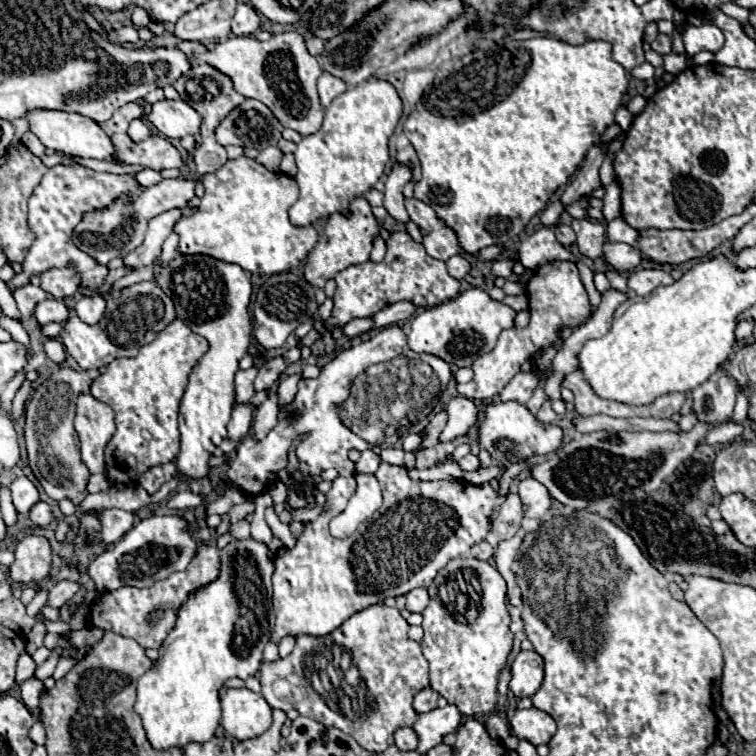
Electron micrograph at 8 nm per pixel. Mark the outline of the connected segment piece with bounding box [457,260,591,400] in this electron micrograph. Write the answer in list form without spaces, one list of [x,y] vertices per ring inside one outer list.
[[[555,260],[555,262],[539,266],[527,282],[527,298],[529,298],[529,314],[531,314],[529,326],[511,328],[511,330],[501,332],[499,342],[493,348],[493,352],[487,352],[473,362],[473,372],[475,372],[473,380],[457,386],[457,392],[461,396],[465,396],[469,400],[471,398],[473,400],[495,398],[509,384],[509,380],[521,372],[523,362],[527,362],[531,358],[539,358],[545,348],[549,348],[557,342],[561,330],[581,326],[591,316],[591,304],[589,304],[585,286],[579,278],[579,270],[577,270],[575,262]]]

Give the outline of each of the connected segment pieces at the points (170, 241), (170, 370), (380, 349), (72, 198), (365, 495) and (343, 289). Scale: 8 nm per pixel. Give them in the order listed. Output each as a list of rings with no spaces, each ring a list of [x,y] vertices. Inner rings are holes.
[[[172,232],[170,237],[168,237],[162,246],[162,251],[160,255],[160,265],[167,266],[169,262],[175,257],[176,251],[178,249],[179,237],[175,232]]]
[[[181,320],[171,322],[157,338],[139,350],[135,358],[117,358],[107,372],[93,380],[91,396],[109,404],[115,412],[117,432],[107,444],[107,476],[113,484],[133,486],[137,468],[171,462],[179,450],[177,412],[187,386],[187,378],[197,360],[207,352],[209,344],[191,332]]]
[[[393,324],[393,326],[379,330],[371,340],[343,350],[337,358],[333,358],[329,364],[323,366],[321,374],[315,380],[299,380],[299,392],[297,392],[293,404],[287,406],[285,410],[281,410],[279,424],[261,442],[255,442],[249,436],[247,440],[243,440],[239,444],[233,460],[229,462],[227,480],[231,484],[239,486],[245,496],[263,494],[269,490],[269,484],[277,478],[277,472],[287,466],[291,448],[295,450],[295,456],[299,458],[299,462],[307,462],[311,466],[319,464],[319,472],[323,472],[327,468],[335,468],[339,474],[355,474],[353,472],[355,464],[347,456],[349,450],[351,448],[365,450],[365,448],[373,446],[369,442],[365,442],[363,438],[357,438],[357,434],[353,434],[341,422],[339,406],[341,406],[341,402],[345,402],[345,398],[349,398],[353,380],[357,378],[357,374],[361,374],[361,370],[365,370],[365,366],[387,362],[389,358],[400,355],[409,356],[409,358],[420,357],[413,350],[409,350],[403,328]],[[243,476],[245,476],[245,484],[243,484]]]
[[[57,164],[45,172],[41,182],[37,184],[35,192],[29,198],[29,216],[27,224],[31,226],[35,240],[33,246],[29,248],[29,254],[23,260],[23,272],[15,274],[7,286],[11,292],[17,288],[29,284],[31,276],[43,274],[49,268],[63,268],[63,266],[73,266],[81,278],[81,286],[87,290],[95,290],[105,282],[107,276],[107,266],[99,264],[93,256],[85,254],[79,250],[73,240],[73,228],[81,222],[83,212],[87,210],[103,210],[115,202],[119,196],[129,196],[131,200],[137,198],[145,190],[133,174],[105,174],[105,172],[95,172],[91,168],[85,168],[81,164]]]
[[[355,476],[357,488],[350,498],[347,508],[337,514],[329,524],[329,531],[335,538],[347,538],[357,530],[357,526],[365,520],[371,518],[375,510],[381,506],[381,486],[373,476]]]
[[[393,232],[387,240],[387,254],[381,262],[365,262],[357,266],[349,266],[335,276],[335,308],[331,316],[323,322],[325,330],[333,330],[335,326],[343,328],[353,318],[371,318],[381,308],[409,300],[419,308],[431,308],[441,302],[459,296],[461,282],[451,278],[445,262],[427,256],[423,244],[415,242],[407,232]]]

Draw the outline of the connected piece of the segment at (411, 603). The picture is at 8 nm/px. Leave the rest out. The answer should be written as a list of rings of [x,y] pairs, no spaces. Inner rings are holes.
[[[425,588],[411,590],[405,598],[407,598],[407,610],[409,612],[423,612],[425,606],[429,604],[429,594]]]

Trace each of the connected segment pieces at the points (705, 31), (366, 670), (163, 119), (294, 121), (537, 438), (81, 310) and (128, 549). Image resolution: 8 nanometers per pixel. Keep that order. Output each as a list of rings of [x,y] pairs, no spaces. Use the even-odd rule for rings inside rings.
[[[687,26],[683,30],[683,42],[689,56],[701,50],[717,52],[723,46],[723,32],[717,26]]]
[[[385,604],[369,606],[353,614],[353,618],[347,618],[325,638],[297,638],[297,644],[287,658],[277,658],[275,662],[263,660],[259,678],[261,694],[271,708],[281,708],[285,712],[295,708],[301,716],[313,718],[325,726],[335,726],[353,736],[365,750],[379,754],[393,744],[397,728],[413,726],[417,720],[417,712],[411,706],[413,696],[429,686],[429,664],[421,654],[421,646],[409,640],[407,630],[409,624],[397,608],[389,608]],[[385,640],[399,640],[399,654]],[[343,648],[351,650],[351,660],[359,668],[365,696],[361,692],[357,694],[357,688],[345,682],[343,670],[339,668],[339,650]]]
[[[159,100],[151,106],[147,116],[167,138],[179,140],[187,134],[199,134],[201,114],[197,114],[185,100]]]
[[[281,32],[281,34],[273,34],[271,40],[267,42],[259,42],[251,36],[235,36],[235,38],[229,38],[225,42],[219,42],[215,46],[215,50],[207,50],[205,44],[201,42],[189,42],[189,40],[181,40],[177,44],[177,48],[193,62],[193,64],[209,64],[213,68],[217,68],[219,72],[223,72],[225,76],[231,78],[233,82],[233,88],[247,96],[247,98],[255,98],[259,102],[263,102],[275,116],[277,120],[285,126],[285,128],[293,128],[297,130],[301,136],[307,136],[307,134],[315,134],[321,124],[323,124],[323,108],[319,104],[319,96],[317,96],[317,78],[323,74],[317,58],[313,58],[307,48],[305,48],[305,40],[301,34],[297,32]]]
[[[495,402],[489,404],[485,410],[485,420],[479,424],[479,446],[485,448],[495,462],[501,462],[507,466],[507,460],[513,462],[523,462],[533,458],[535,454],[545,456],[549,452],[555,452],[561,442],[563,442],[563,430],[555,424],[545,424],[539,422],[527,406],[519,402]]]
[[[89,294],[83,296],[77,304],[75,304],[75,312],[77,316],[85,322],[85,324],[97,324],[103,314],[105,314],[105,300],[99,294]]]
[[[151,516],[137,522],[119,542],[109,544],[95,560],[89,562],[87,574],[99,592],[117,590],[121,586],[147,588],[155,580],[167,578],[171,572],[185,570],[197,552],[191,532],[195,526],[181,516]]]

